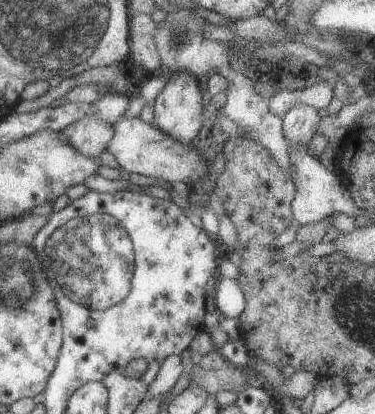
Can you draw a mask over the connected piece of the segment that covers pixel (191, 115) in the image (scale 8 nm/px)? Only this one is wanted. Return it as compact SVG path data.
M175 71L164 74L164 87L156 94L151 105L154 110L153 126L165 132L178 143L187 144L199 132L202 119L204 94L199 91L197 78L187 71Z

